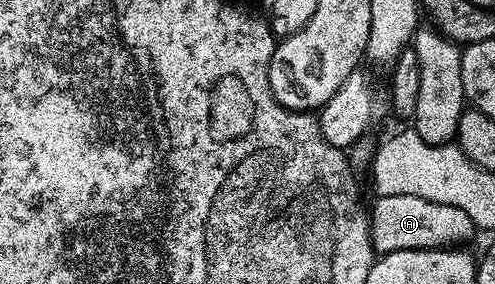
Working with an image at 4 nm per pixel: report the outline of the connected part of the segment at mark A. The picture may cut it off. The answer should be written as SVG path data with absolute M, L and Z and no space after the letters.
M388 195L375 200L374 210L369 210L370 238L375 254L385 255L413 249L444 249L458 247L476 233L476 227L460 207L448 203L428 203L416 195Z

